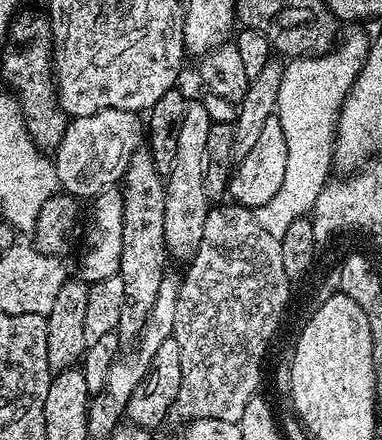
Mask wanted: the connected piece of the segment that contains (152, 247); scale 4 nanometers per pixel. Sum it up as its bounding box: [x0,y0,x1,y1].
[116,148,169,347]

